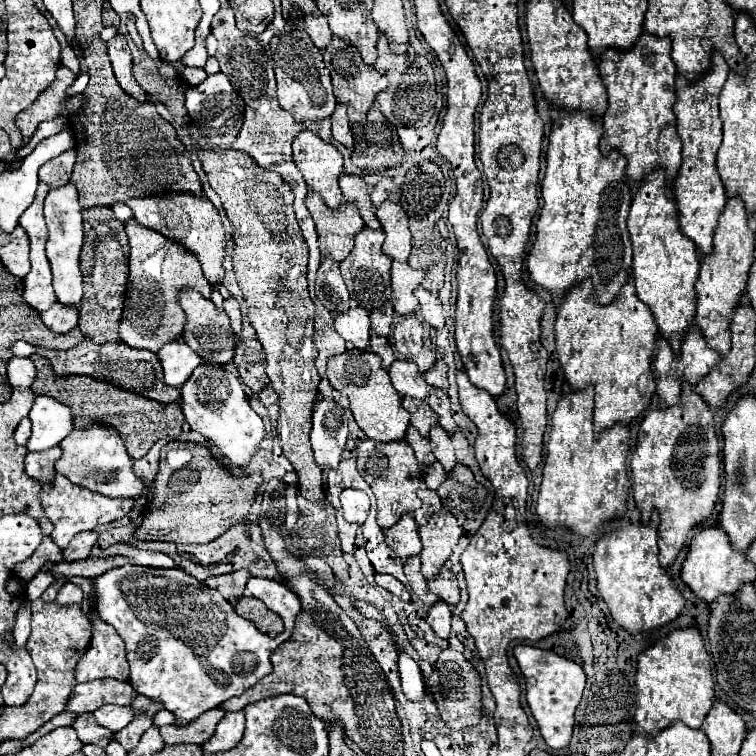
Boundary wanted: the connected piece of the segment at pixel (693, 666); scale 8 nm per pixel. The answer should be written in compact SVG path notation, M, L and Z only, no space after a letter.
M689 625L685 629L675 629L669 631L667 635L661 635L651 647L647 647L639 659L637 659L637 677L635 677L635 687L637 687L637 711L635 711L635 723L641 733L645 735L655 735L673 721L683 721L685 725L699 729L705 715L709 713L713 699L715 699L715 681L709 665L709 655L703 645L703 637L695 625Z

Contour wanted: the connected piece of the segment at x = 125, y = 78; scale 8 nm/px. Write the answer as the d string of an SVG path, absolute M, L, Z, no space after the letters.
M117 33L107 43L107 55L111 59L111 65L121 89L137 101L147 101L147 93L141 89L141 85L133 77L133 57L131 57L131 47L127 37Z

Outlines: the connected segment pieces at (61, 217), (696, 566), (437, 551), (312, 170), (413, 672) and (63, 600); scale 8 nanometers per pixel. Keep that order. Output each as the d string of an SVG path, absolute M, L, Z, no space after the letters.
M73 181L47 193L45 221L49 227L47 259L49 259L51 271L53 271L53 289L55 289L57 301L63 305L79 307L79 301L83 297L83 281L81 281L81 271L79 271L79 251L83 245L83 217L81 217L77 187L73 185Z
M703 525L689 543L689 551L681 569L681 579L695 591L697 597L709 603L715 601L721 593L737 593L741 583L755 581L755 565L747 559L743 551L733 549L727 533L719 525Z
M451 513L431 515L427 525L419 527L419 537L423 541L421 551L421 573L425 579L437 577L443 563L449 559L453 549L457 547L463 529Z
M305 129L293 139L293 161L309 189L319 193L327 207L337 209L341 205L339 175L343 173L343 157L335 145L325 143L311 129Z
M401 651L401 657L399 657L399 675L401 675L401 685L403 685L403 691L407 693L407 697L413 699L413 701L423 699L425 683L423 683L423 677L421 677L421 669L403 651Z
M67 583L67 585L63 585L63 587L59 589L55 603L59 603L59 605L67 605L67 603L80 604L83 600L83 591L81 591L77 585L73 585L73 583Z

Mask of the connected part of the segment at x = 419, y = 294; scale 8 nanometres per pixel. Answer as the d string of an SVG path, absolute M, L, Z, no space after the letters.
M419 287L419 289L415 291L415 297L419 299L419 309L421 309L421 315L425 317L425 321L427 321L431 327L435 327L435 329L443 327L443 325L445 325L445 317L443 317L441 301L437 299L437 295L425 291L423 287Z

